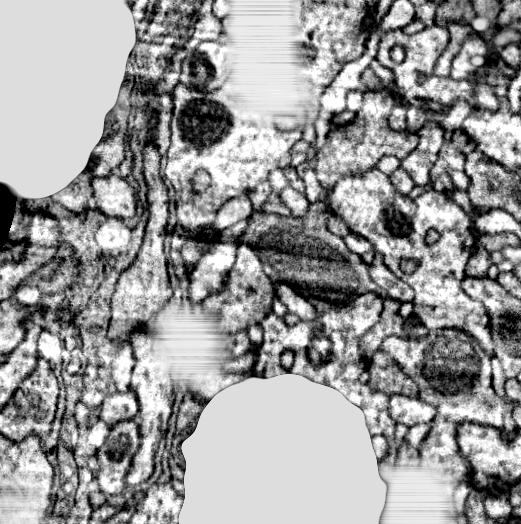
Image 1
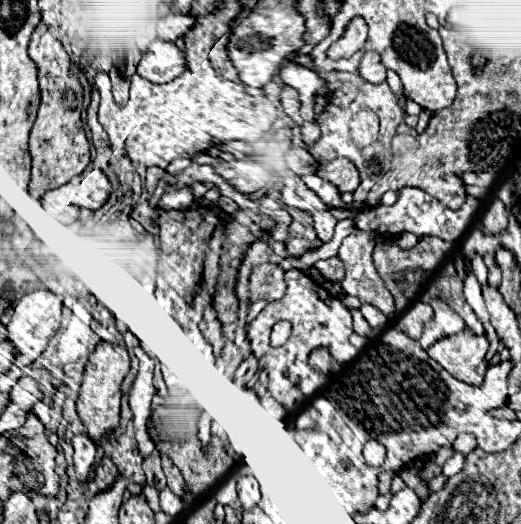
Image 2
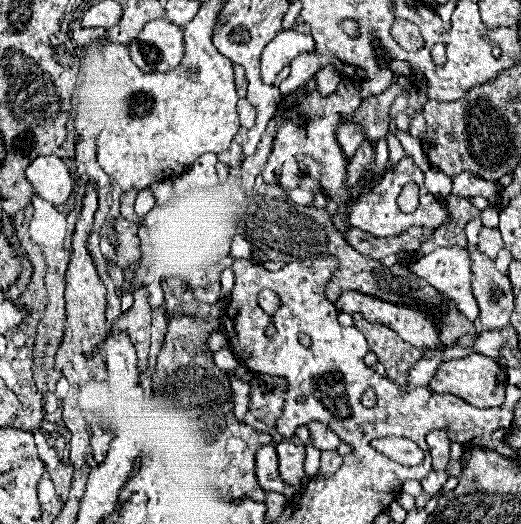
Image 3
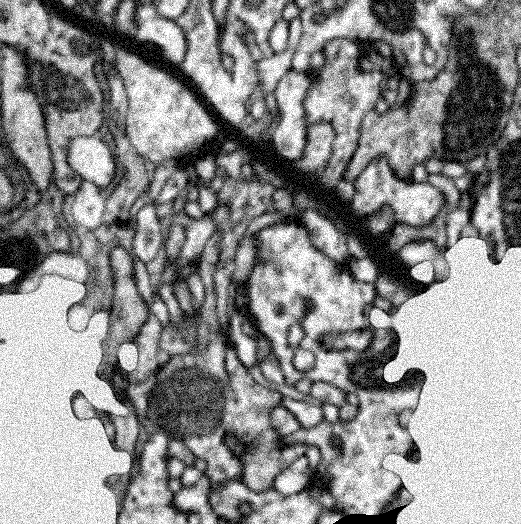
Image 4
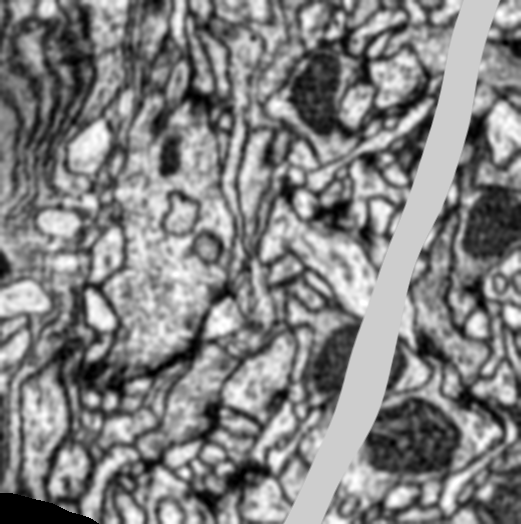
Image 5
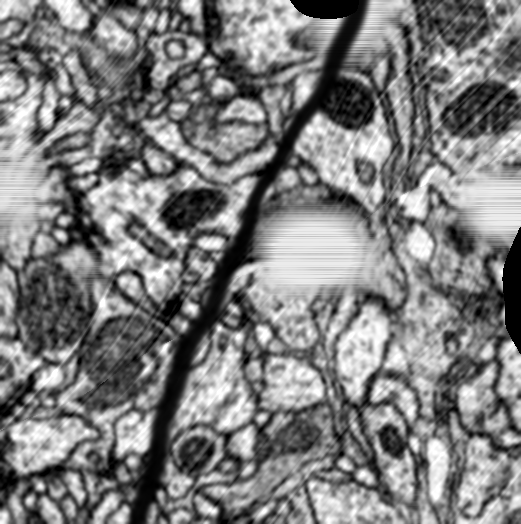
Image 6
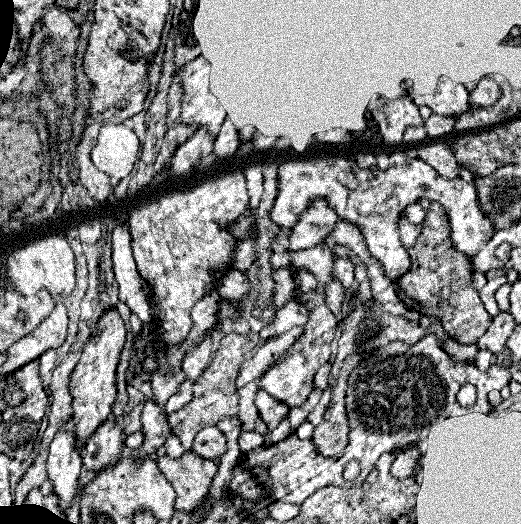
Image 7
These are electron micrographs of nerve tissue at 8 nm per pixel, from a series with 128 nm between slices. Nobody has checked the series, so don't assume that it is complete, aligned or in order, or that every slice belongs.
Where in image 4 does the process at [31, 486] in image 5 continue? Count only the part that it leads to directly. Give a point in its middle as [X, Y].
[112, 346]

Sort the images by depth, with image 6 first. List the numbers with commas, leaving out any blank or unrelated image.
6, 1, 3, 4, 2, 7, 5

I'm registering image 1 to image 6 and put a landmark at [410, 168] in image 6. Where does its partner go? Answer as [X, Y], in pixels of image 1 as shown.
[139, 180]

